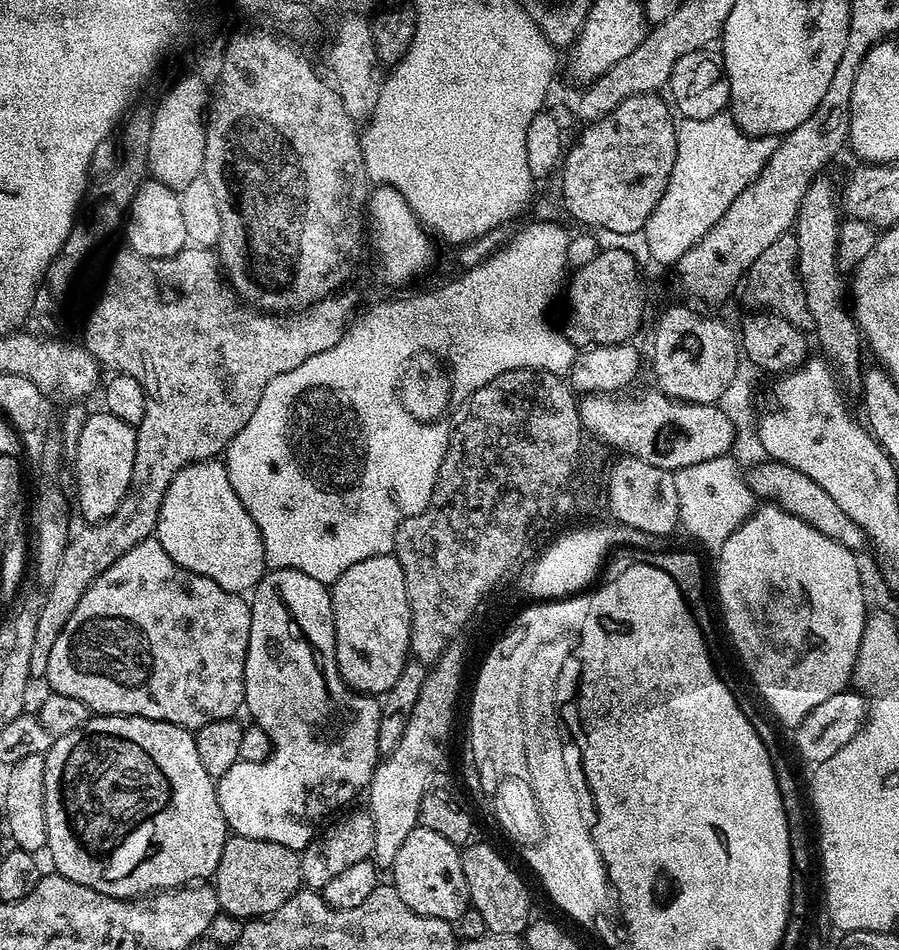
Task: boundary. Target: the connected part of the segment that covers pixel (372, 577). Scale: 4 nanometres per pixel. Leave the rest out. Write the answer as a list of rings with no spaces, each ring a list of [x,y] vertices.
[[[392,554],[366,558],[339,576],[330,591],[341,678],[349,688],[372,698],[388,693],[408,663],[412,646],[412,615],[402,566]]]

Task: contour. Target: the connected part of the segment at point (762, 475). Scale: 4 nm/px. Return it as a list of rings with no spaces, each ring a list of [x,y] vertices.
[[[766,459],[760,464],[749,467],[746,479],[753,497],[760,499],[761,496],[764,502],[771,502],[791,516],[796,516],[807,524],[813,524],[822,534],[826,534],[826,538],[838,542],[843,548],[860,550],[860,547],[865,547],[864,531],[848,517],[846,510],[842,510],[842,506],[838,506],[838,502],[834,502],[834,498],[830,498],[830,494],[826,494],[826,490],[822,490],[818,482],[802,474],[800,470],[794,470],[794,466]]]

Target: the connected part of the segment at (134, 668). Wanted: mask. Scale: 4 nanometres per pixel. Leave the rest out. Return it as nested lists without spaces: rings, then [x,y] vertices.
[[[154,538],[138,542],[122,558],[114,561],[109,568],[102,570],[92,585],[84,591],[74,614],[70,614],[70,622],[58,634],[58,642],[50,650],[50,662],[46,673],[49,689],[58,694],[66,694],[70,698],[78,698],[78,702],[85,704],[96,714],[111,714],[114,716],[145,716],[151,720],[165,720],[180,727],[195,730],[206,726],[215,720],[231,720],[237,715],[236,711],[245,707],[244,703],[244,671],[246,670],[246,654],[250,642],[250,622],[252,609],[249,601],[243,595],[227,592],[210,578],[197,572],[190,572],[187,568],[178,566],[166,550]]]

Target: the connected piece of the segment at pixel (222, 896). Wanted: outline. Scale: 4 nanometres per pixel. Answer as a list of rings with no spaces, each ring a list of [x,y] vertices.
[[[229,835],[214,877],[221,913],[236,916],[245,922],[267,918],[271,912],[278,910],[278,906],[301,891],[300,857],[301,853],[297,849],[278,846],[278,842]]]

